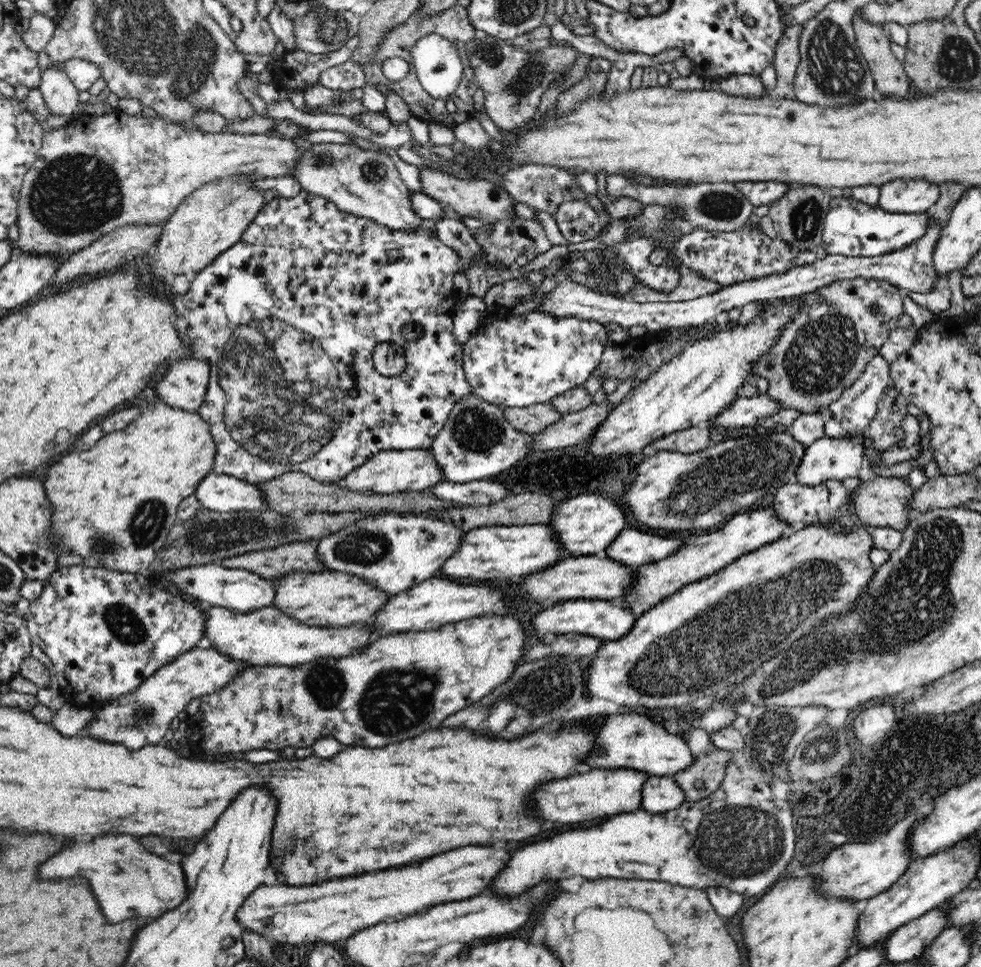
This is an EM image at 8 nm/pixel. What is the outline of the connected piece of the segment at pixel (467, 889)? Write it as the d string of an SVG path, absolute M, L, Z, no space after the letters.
M462 846L417 865L400 865L386 872L364 874L358 878L330 880L322 884L288 886L260 885L238 909L237 919L245 928L261 934L271 943L344 942L353 934L375 924L400 919L446 902L485 894L484 888L506 866L510 854L482 846Z

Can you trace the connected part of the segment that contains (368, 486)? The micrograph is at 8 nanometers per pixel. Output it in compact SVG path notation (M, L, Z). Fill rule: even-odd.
M410 449L377 452L370 460L354 468L350 474L334 482L334 485L359 493L394 494L404 491L424 491L442 481L444 477L434 461L434 455L428 449Z

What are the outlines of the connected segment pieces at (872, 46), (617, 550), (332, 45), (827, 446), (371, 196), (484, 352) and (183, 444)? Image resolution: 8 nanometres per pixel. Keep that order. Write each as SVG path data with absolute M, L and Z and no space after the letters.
M861 7L854 10L852 28L854 31L854 38L856 38L856 42L870 68L870 73L873 75L872 78L874 79L877 92L892 94L894 98L904 98L904 96L908 96L910 88L913 88L911 80L905 73L902 62L899 61L891 51L891 37L888 35L886 24L877 24L877 22L866 20L863 17L863 7Z
M624 529L604 550L602 556L629 567L658 562L678 551L686 541L682 535L661 537L640 529Z
M314 7L305 17L295 20L297 49L324 54L342 48L359 31L360 17L351 10L333 11Z
M863 435L855 439L828 438L822 437L815 440L810 446L805 447L804 456L800 460L794 472L793 481L800 485L816 486L827 480L847 481L853 480L864 473L864 445L862 445Z
M351 142L305 144L300 150L300 156L296 158L296 166L290 176L298 182L301 191L331 200L342 212L373 220L392 229L412 230L420 226L421 216L414 212L410 204L408 188L400 178L396 163L382 151L362 149Z
M508 308L490 310L492 313L481 318L477 331L463 345L463 369L473 394L493 405L550 403L562 392L582 387L609 343L607 330L594 321L556 319L539 312L514 317Z
M164 402L158 404L158 408L153 412L144 410L125 429L105 434L98 442L88 450L80 452L70 452L56 463L52 464L47 472L42 476L42 486L46 493L46 501L50 505L52 518L50 518L50 528L48 528L48 543L55 548L58 556L61 553L80 556L88 566L100 567L120 573L132 573L146 575L148 566L156 558L156 552L162 549L170 528L178 522L177 510L180 502L187 496L194 495L197 484L214 468L214 456L216 456L216 445L210 435L210 425L197 414L197 412L185 412L175 410L167 406Z

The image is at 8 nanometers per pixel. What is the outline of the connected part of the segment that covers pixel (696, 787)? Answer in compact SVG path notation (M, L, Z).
M691 727L682 737L688 743L694 762L681 772L671 776L682 789L684 801L696 801L718 790L724 778L724 764L718 748L708 742L708 734L700 727Z

